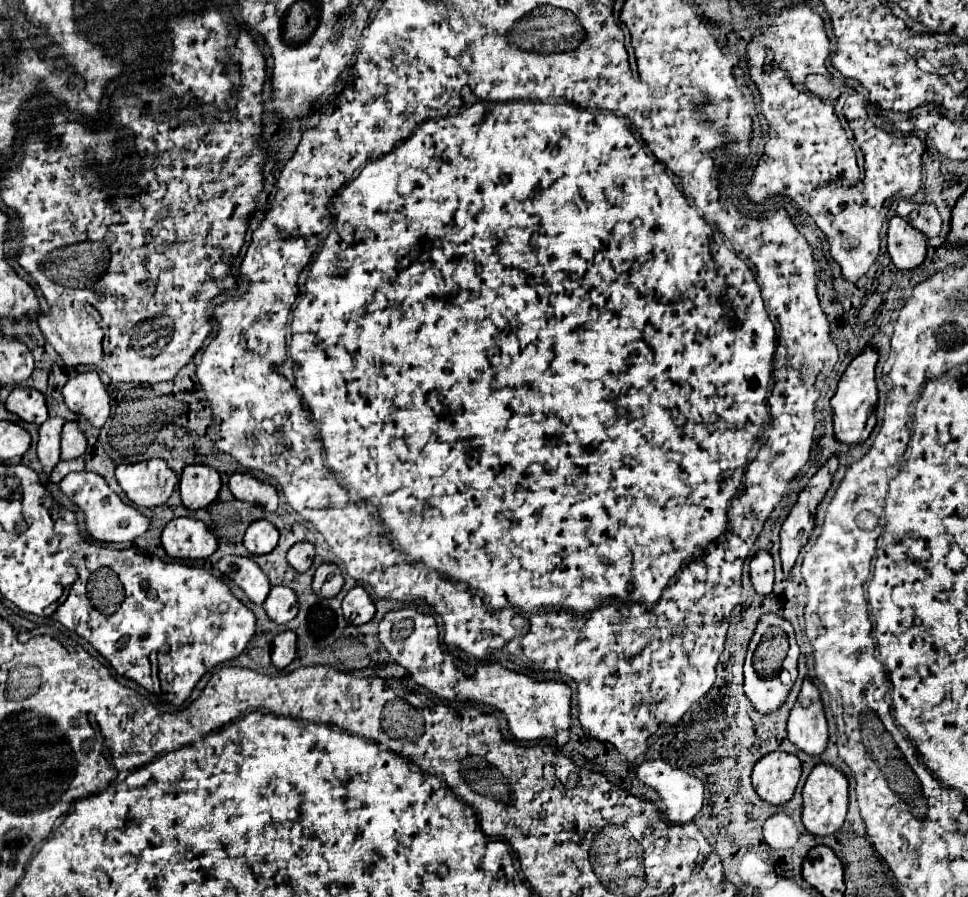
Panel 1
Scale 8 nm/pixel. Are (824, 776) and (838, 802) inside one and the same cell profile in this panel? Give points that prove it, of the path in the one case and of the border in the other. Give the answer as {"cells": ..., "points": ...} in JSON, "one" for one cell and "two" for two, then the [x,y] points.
{"cells":"one","points":[[840,793]]}

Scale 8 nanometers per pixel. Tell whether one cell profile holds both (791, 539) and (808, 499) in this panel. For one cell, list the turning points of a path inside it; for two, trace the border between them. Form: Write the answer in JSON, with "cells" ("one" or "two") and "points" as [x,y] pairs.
{"cells":"one","points":[[795,518]]}

